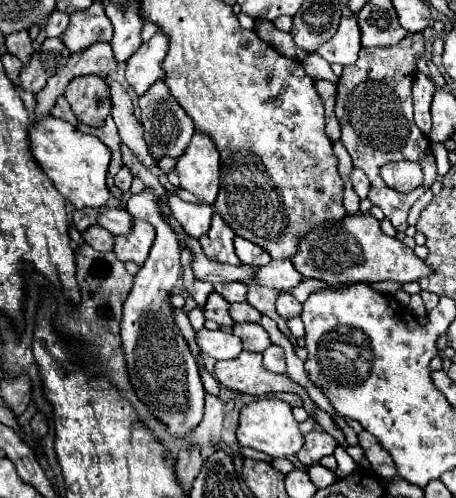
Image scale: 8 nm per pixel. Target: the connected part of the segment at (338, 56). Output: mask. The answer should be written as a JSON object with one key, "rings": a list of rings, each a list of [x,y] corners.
{"rings":[[[354,17],[342,19],[338,25],[338,31],[332,39],[328,39],[324,45],[320,45],[320,49],[316,49],[314,53],[318,53],[320,57],[324,57],[328,63],[340,63],[340,65],[354,65],[358,59],[358,51],[360,51],[360,29]]]}

